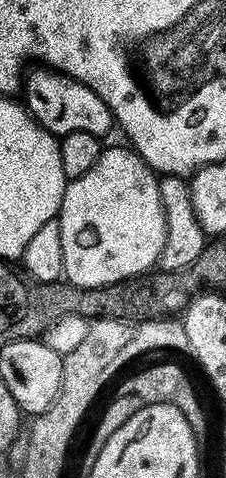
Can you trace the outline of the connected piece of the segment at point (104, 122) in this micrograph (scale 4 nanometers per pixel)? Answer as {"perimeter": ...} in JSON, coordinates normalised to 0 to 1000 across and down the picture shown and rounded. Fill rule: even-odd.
{"perimeter":[[[168,142],[111,157],[88,180],[88,205],[115,230],[168,253],[168,262],[212,278],[243,285],[279,285],[319,276],[389,276],[407,285],[465,291],[465,280],[509,270],[513,257],[478,218],[425,201],[389,176],[372,176],[332,163],[305,163],[296,155],[261,146]]]}

